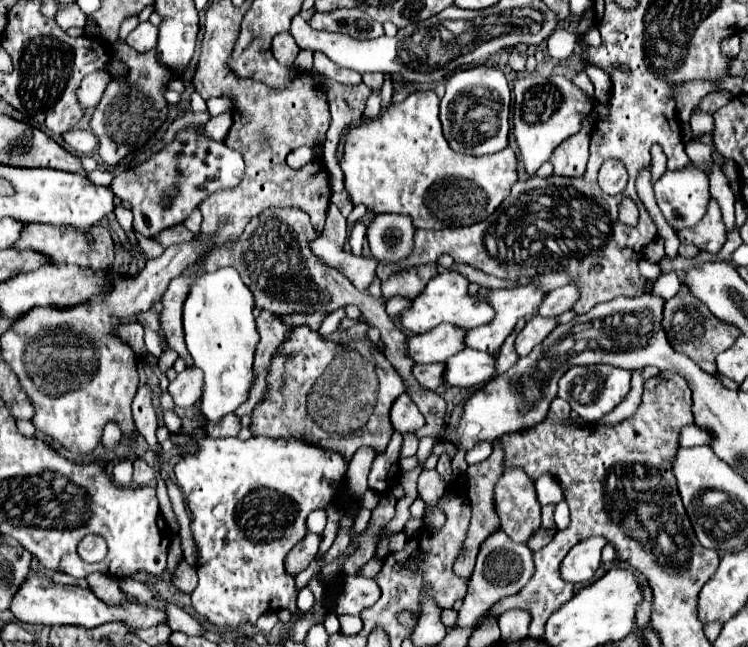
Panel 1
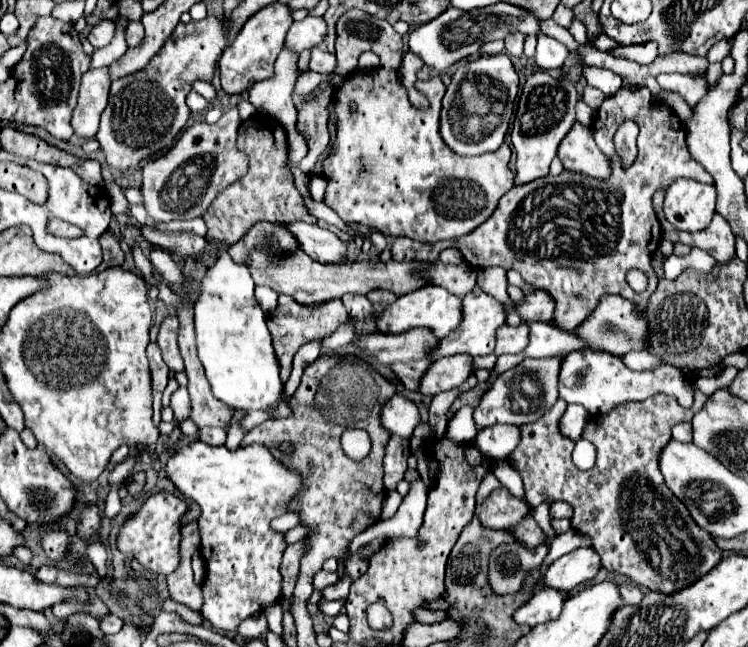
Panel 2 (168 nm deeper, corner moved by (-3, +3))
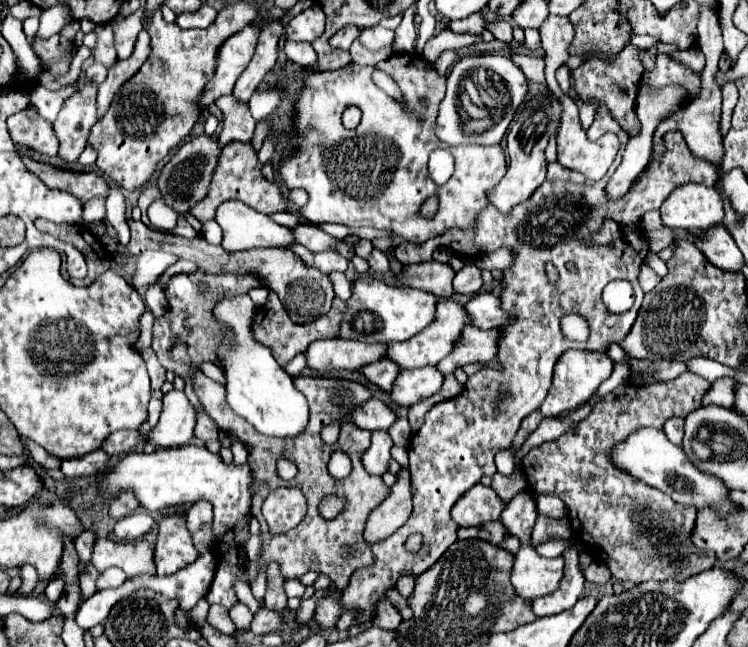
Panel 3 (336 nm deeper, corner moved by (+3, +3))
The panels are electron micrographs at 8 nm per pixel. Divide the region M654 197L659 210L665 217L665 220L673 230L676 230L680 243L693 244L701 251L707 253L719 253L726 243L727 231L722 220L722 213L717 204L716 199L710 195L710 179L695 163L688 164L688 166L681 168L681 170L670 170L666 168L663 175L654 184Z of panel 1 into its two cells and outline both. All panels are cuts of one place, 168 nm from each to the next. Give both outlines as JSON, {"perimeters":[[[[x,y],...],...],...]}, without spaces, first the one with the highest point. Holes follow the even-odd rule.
{"perimeters":[[[[695,163],[681,168],[670,170],[666,168],[663,175],[654,184],[654,197],[659,210],[673,230],[686,229],[700,223],[706,207],[712,198],[710,195],[710,179]]],[[[716,199],[709,201],[700,223],[680,229],[676,234],[680,243],[693,244],[707,253],[719,253],[726,243],[727,231]]]]}

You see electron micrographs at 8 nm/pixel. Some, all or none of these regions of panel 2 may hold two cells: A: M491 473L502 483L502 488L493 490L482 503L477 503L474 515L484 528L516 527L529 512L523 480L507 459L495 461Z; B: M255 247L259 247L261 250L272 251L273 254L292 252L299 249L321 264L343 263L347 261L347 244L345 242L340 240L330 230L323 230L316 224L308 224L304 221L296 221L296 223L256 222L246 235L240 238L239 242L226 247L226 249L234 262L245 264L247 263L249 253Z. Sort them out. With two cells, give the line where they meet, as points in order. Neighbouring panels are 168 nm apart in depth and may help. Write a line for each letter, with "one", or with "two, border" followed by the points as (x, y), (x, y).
A: two, border (502, 487), (505, 487), (514, 496), (524, 500)
B: two, border (285, 223), (285, 227), (295, 238), (299, 248)

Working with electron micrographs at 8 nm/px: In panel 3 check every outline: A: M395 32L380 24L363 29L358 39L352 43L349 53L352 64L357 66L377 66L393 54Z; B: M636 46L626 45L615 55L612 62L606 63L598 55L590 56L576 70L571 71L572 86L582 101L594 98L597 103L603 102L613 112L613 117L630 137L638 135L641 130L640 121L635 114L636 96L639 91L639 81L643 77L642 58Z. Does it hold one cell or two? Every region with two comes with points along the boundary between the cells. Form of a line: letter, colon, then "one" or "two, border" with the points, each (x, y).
A: two, border (358, 38), (370, 50), (391, 46)
B: one

